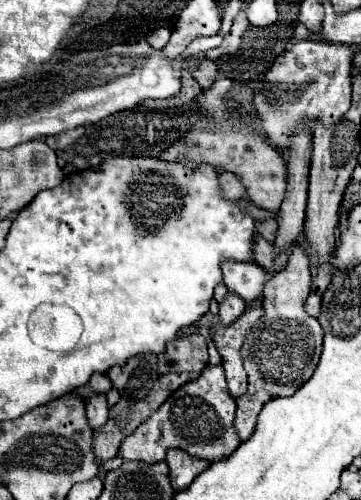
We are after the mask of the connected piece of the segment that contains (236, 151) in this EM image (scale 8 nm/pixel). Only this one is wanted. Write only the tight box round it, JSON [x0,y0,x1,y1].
[158,74,288,212]

